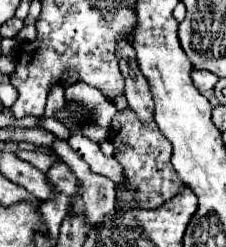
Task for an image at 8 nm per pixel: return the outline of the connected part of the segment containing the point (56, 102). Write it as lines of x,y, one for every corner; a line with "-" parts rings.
56,84
56,86
50,90
48,104
46,104
46,114
44,114
44,116
56,118
56,112
60,112
62,108
64,108
64,88
62,88
60,84

